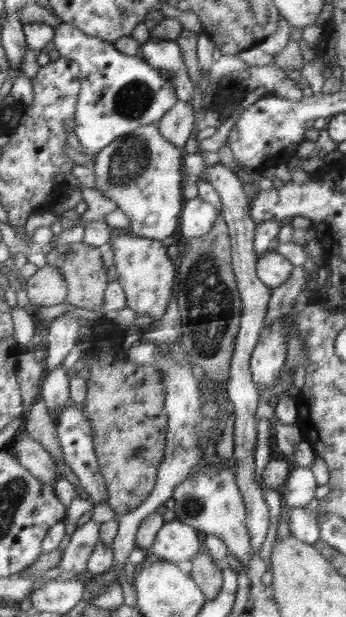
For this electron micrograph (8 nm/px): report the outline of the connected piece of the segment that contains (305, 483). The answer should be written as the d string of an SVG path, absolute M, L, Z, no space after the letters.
M292 467L286 484L280 493L282 504L290 507L305 507L314 498L317 482L310 467Z

